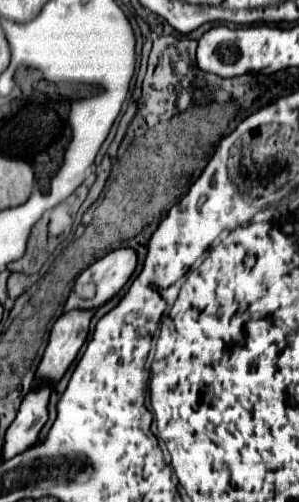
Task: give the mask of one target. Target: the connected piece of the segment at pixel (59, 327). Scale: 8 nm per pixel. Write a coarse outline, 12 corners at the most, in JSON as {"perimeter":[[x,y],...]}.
{"perimeter":[[93,310],[53,326],[37,380],[59,382],[81,350]]}

